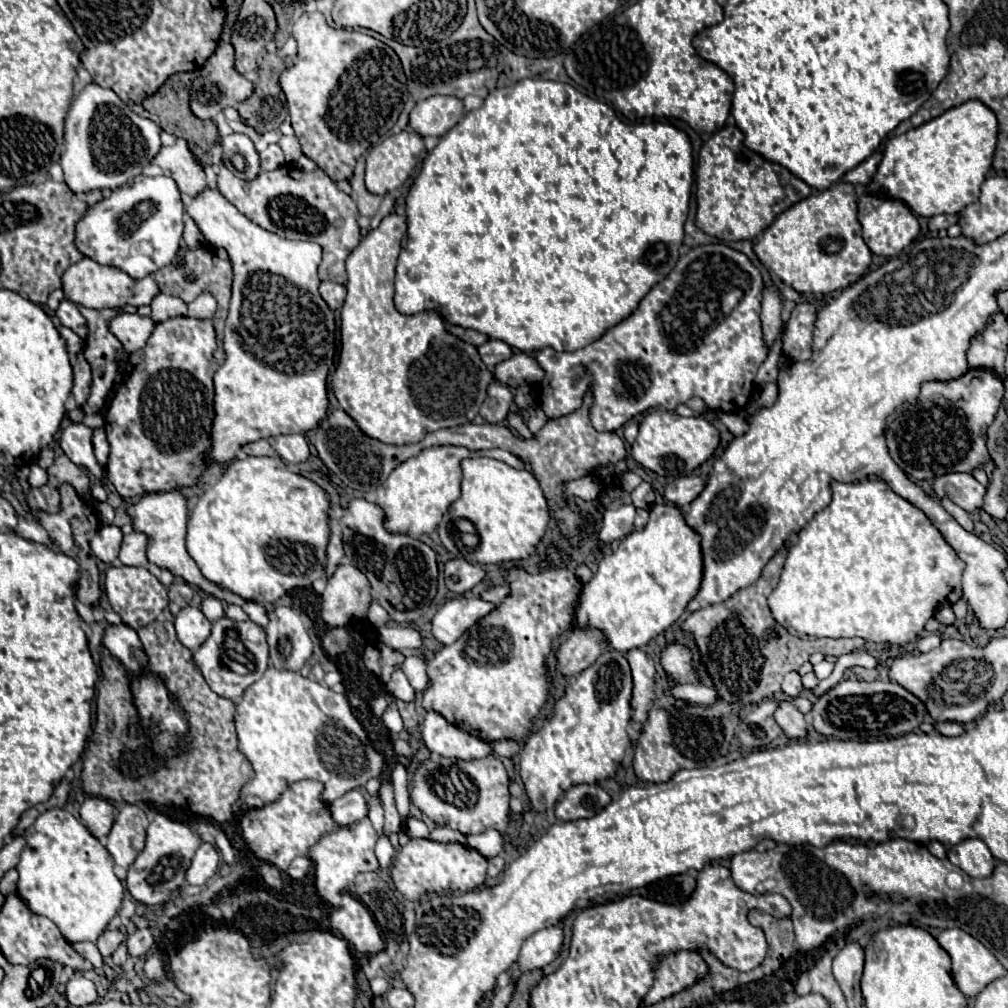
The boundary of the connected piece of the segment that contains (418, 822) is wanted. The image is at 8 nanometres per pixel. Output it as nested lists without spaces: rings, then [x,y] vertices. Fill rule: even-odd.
[[[414,817],[404,821],[404,833],[408,837],[430,837],[430,831],[428,831],[426,823],[422,819],[414,819]]]

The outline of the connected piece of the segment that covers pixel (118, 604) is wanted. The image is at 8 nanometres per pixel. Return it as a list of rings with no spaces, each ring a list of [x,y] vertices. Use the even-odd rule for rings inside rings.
[[[112,565],[106,571],[106,597],[112,605],[112,609],[132,629],[140,629],[148,623],[152,623],[168,607],[166,587],[146,567],[128,567],[128,565],[114,567]]]

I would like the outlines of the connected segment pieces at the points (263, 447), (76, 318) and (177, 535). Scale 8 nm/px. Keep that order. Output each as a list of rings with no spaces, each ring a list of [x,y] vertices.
[[[258,439],[258,441],[254,441],[254,443],[246,443],[244,447],[242,447],[242,451],[246,453],[246,455],[258,455],[258,457],[262,457],[262,455],[276,455],[276,451],[270,447],[270,443],[266,441],[266,439]]]
[[[68,299],[60,301],[60,307],[56,309],[56,315],[58,315],[58,319],[62,321],[62,325],[70,327],[76,335],[80,335],[82,339],[86,339],[86,335],[88,335],[86,319],[80,315],[78,307],[76,307],[72,301],[68,301]]]
[[[170,491],[170,493],[152,493],[152,495],[146,495],[142,497],[136,505],[132,505],[128,509],[130,517],[132,517],[132,523],[134,523],[134,529],[140,531],[140,533],[146,533],[148,539],[150,539],[150,545],[148,545],[148,559],[150,563],[158,565],[158,567],[166,567],[170,569],[174,575],[186,579],[188,583],[192,585],[198,585],[204,593],[208,595],[214,595],[226,603],[248,603],[244,599],[240,599],[238,595],[230,593],[228,589],[222,589],[218,587],[216,583],[210,583],[198,569],[198,565],[194,563],[194,559],[188,555],[186,551],[186,499],[180,491]]]

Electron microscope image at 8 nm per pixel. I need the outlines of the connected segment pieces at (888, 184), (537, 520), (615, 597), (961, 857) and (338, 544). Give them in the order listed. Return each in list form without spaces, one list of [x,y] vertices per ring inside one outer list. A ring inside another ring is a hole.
[[[978,99],[964,101],[962,105],[944,111],[936,119],[922,123],[920,127],[890,137],[884,143],[882,163],[878,165],[878,171],[870,181],[870,185],[866,185],[866,191],[896,197],[904,201],[916,215],[922,217],[932,217],[938,213],[958,213],[964,207],[976,203],[976,199],[980,197],[980,185],[992,169],[996,141],[998,141],[998,119],[994,111],[984,103],[980,103]]]
[[[478,457],[462,461],[462,495],[448,509],[446,519],[442,521],[438,533],[442,545],[454,555],[462,555],[470,563],[504,563],[504,561],[520,561],[528,559],[540,539],[546,533],[550,513],[544,493],[534,479],[534,475],[526,469],[514,469],[502,461]],[[456,519],[468,519],[476,527],[478,545],[466,547],[460,541],[460,531],[454,527]]]
[[[654,505],[648,525],[624,537],[614,553],[600,559],[596,575],[582,587],[574,625],[602,629],[608,645],[620,653],[644,647],[684,615],[686,605],[700,591],[702,573],[698,531],[688,527],[676,505]]]
[[[966,839],[948,851],[950,863],[966,871],[970,877],[988,877],[994,871],[994,857],[988,845],[980,839]]]
[[[338,531],[332,533],[330,545],[328,545],[328,565],[326,565],[326,579],[330,579],[336,571],[336,567],[342,563],[344,557],[344,547],[342,547],[342,537]]]

